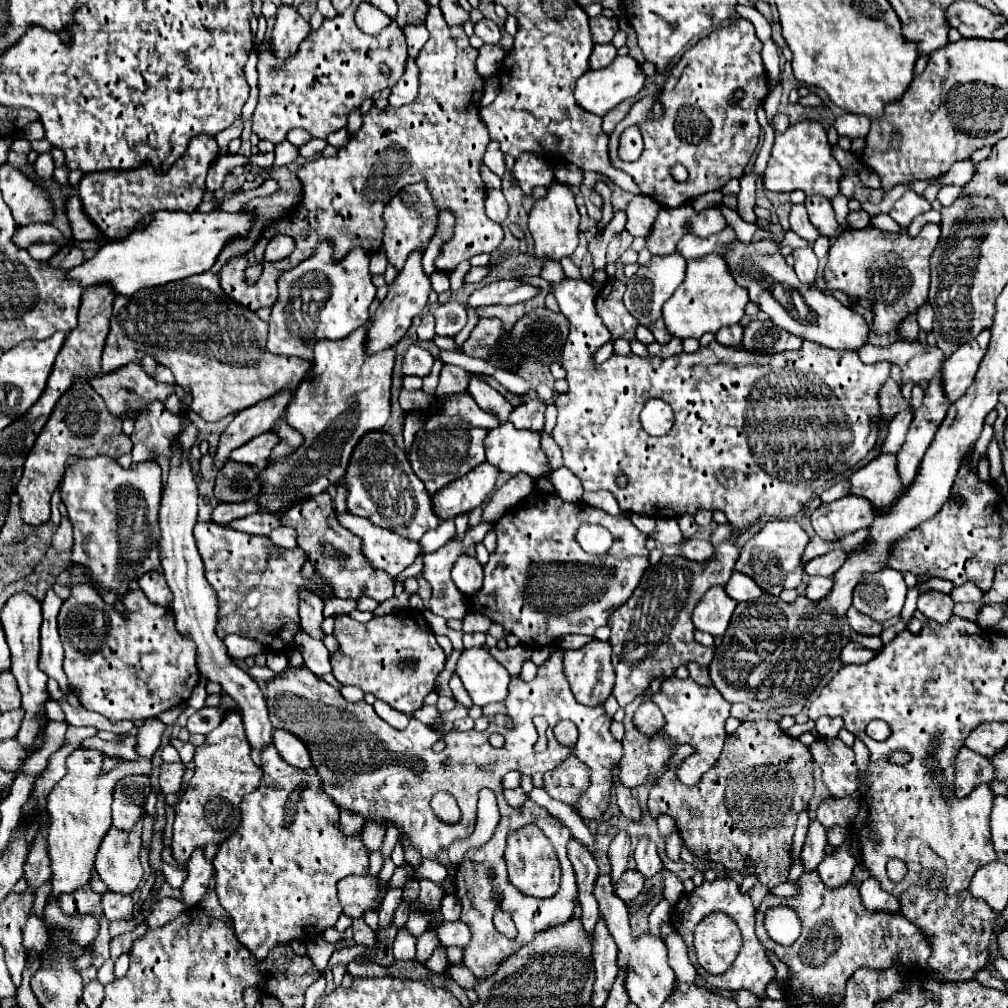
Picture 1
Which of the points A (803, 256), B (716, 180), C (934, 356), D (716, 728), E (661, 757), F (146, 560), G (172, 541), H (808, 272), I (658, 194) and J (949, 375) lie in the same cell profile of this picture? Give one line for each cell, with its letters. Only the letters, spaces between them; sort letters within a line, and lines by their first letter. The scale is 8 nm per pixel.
A H
B I
C
D E
F
G
J

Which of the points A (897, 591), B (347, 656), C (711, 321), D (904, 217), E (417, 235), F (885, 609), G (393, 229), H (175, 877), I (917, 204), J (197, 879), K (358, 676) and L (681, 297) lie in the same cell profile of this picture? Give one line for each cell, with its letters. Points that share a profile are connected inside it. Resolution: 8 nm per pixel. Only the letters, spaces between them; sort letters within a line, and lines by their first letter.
A F
B K
C L
D I
E G
H
J

